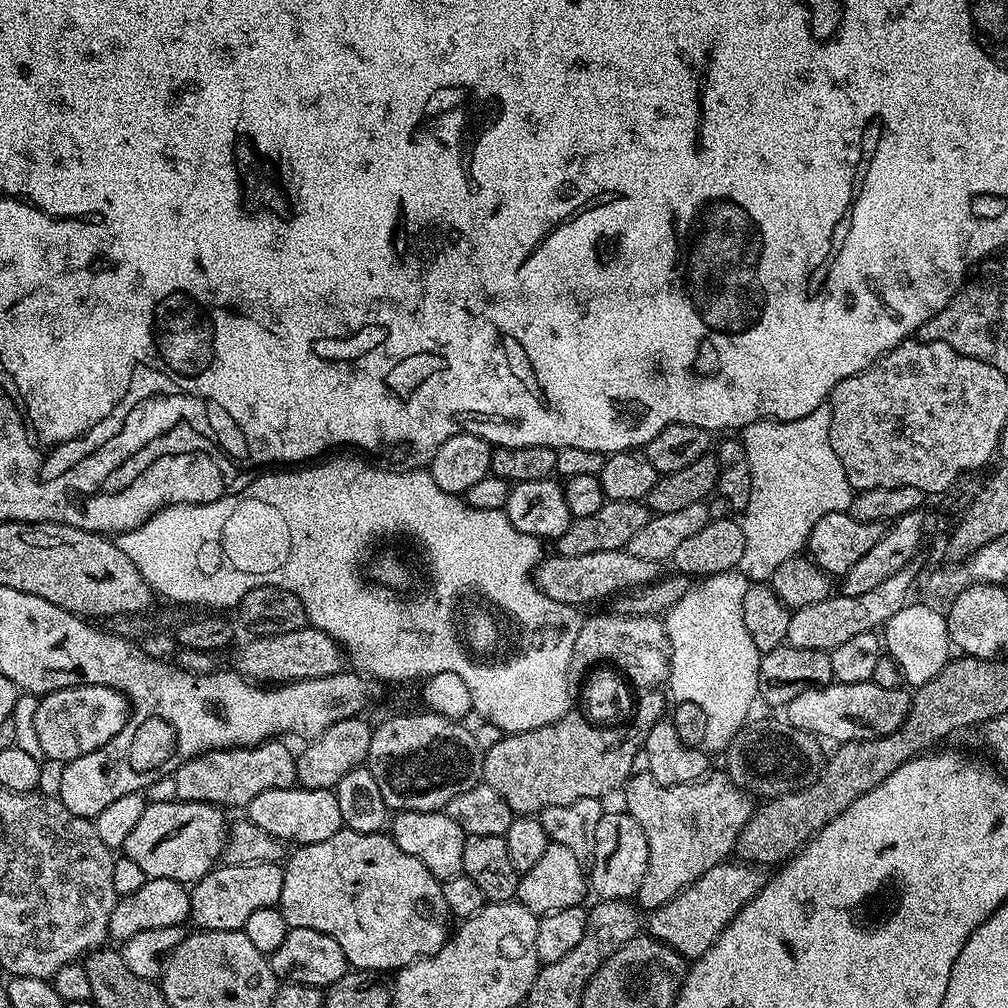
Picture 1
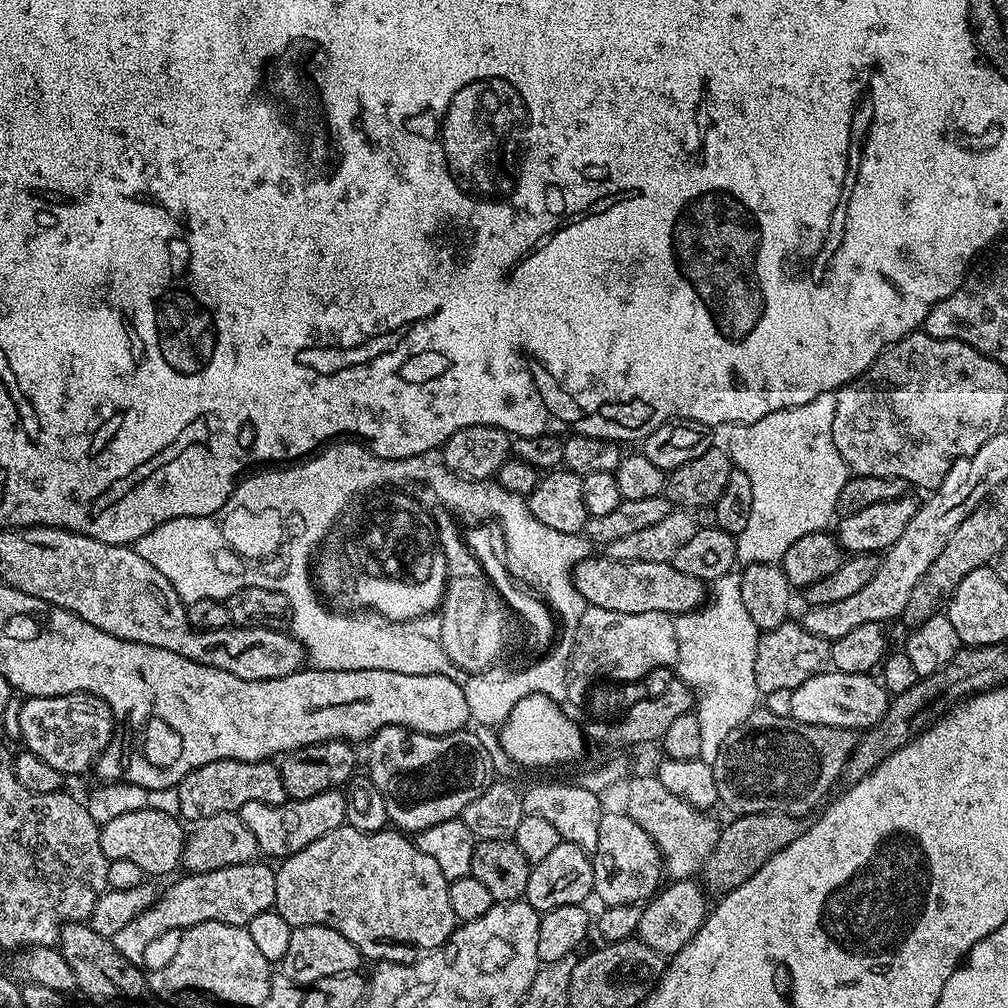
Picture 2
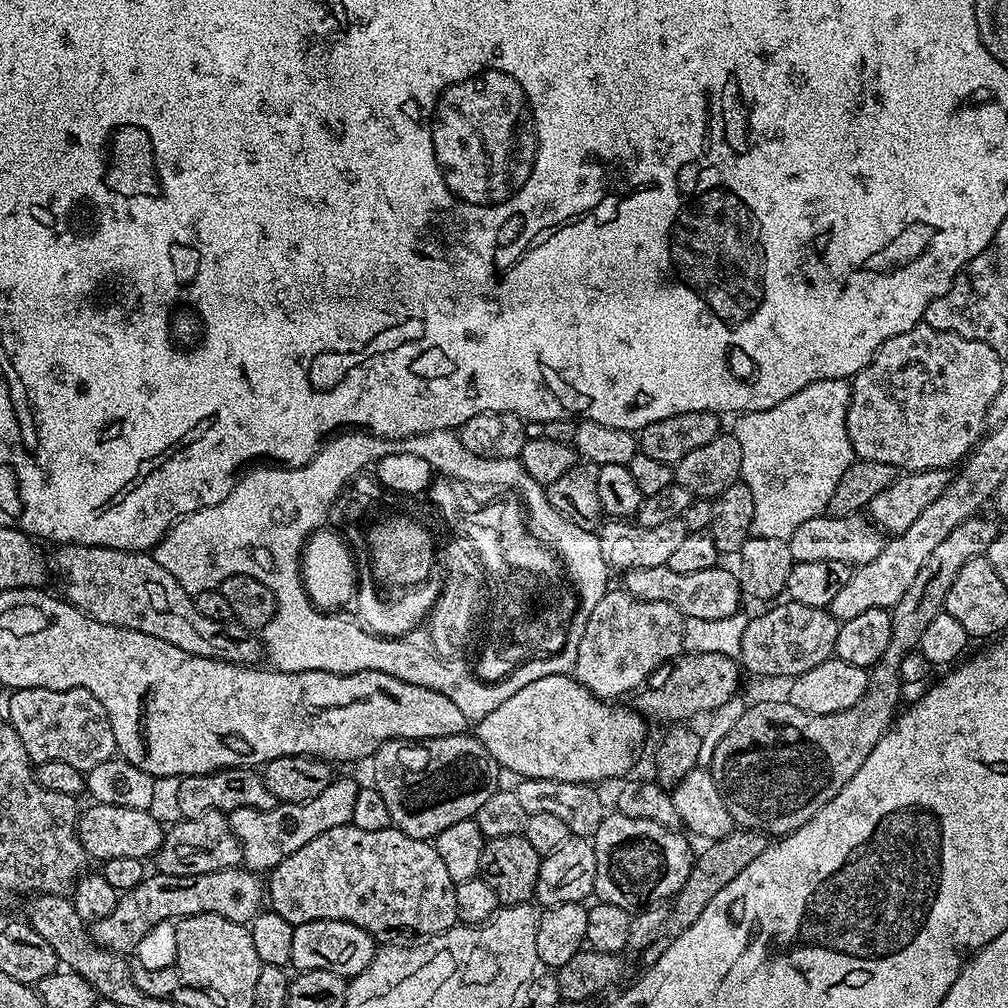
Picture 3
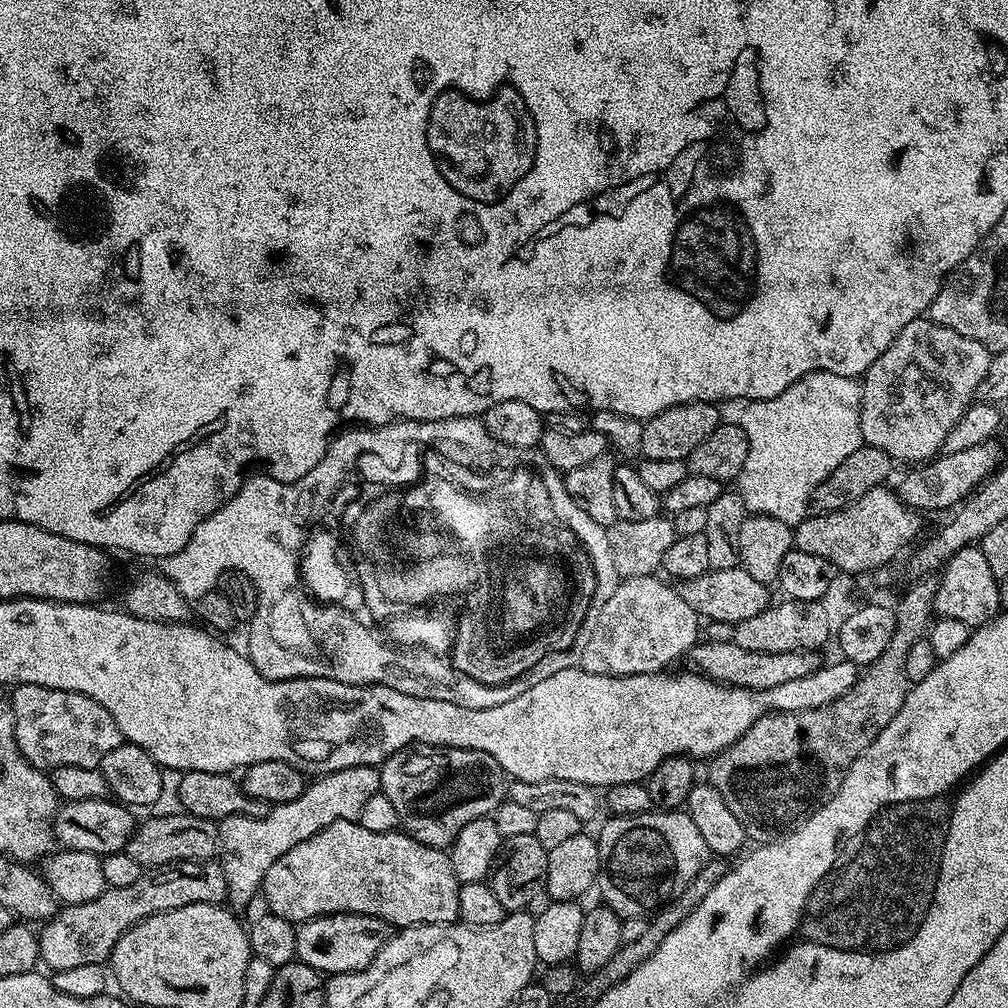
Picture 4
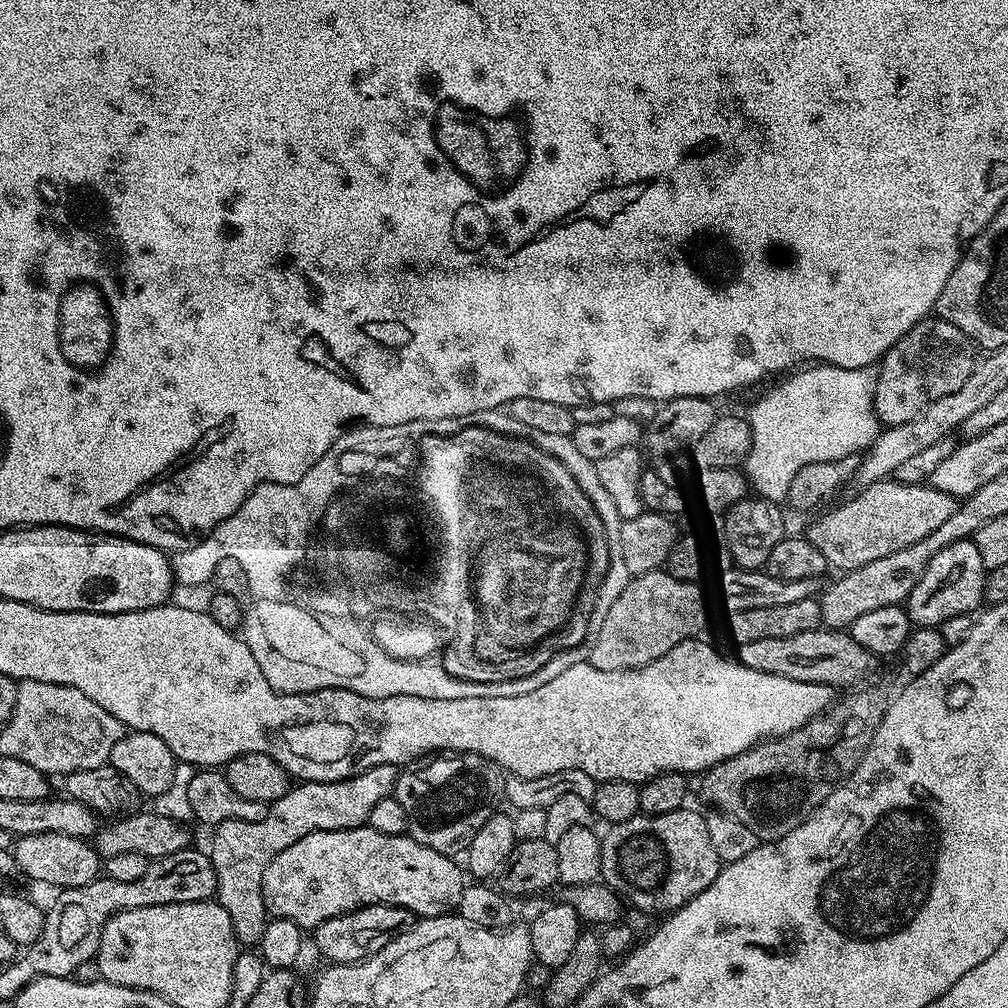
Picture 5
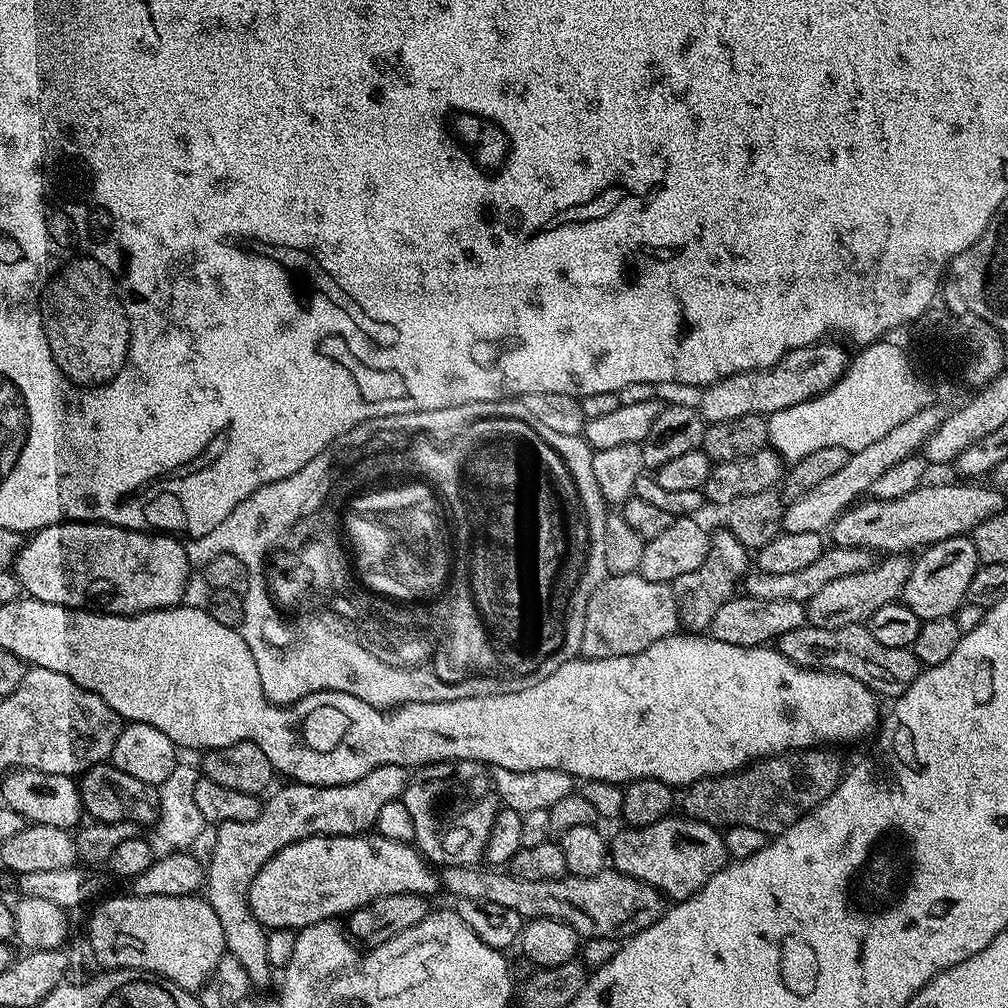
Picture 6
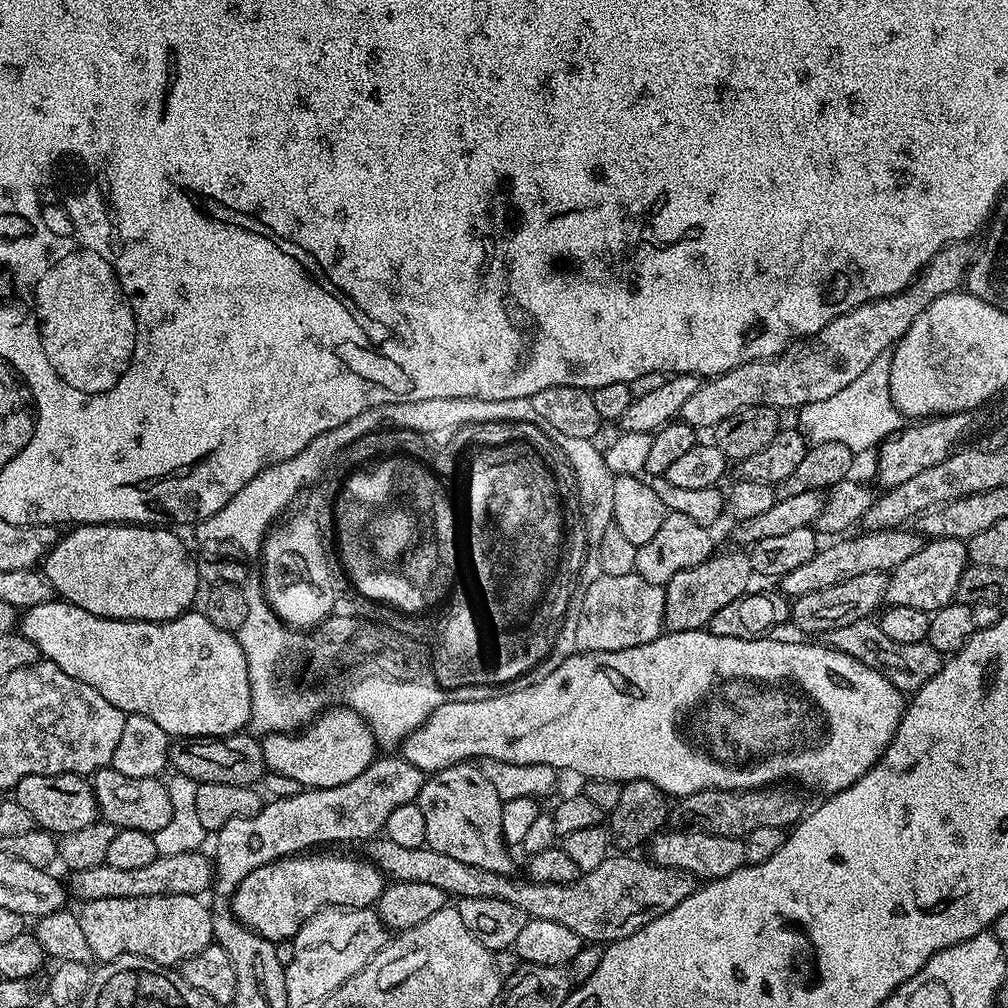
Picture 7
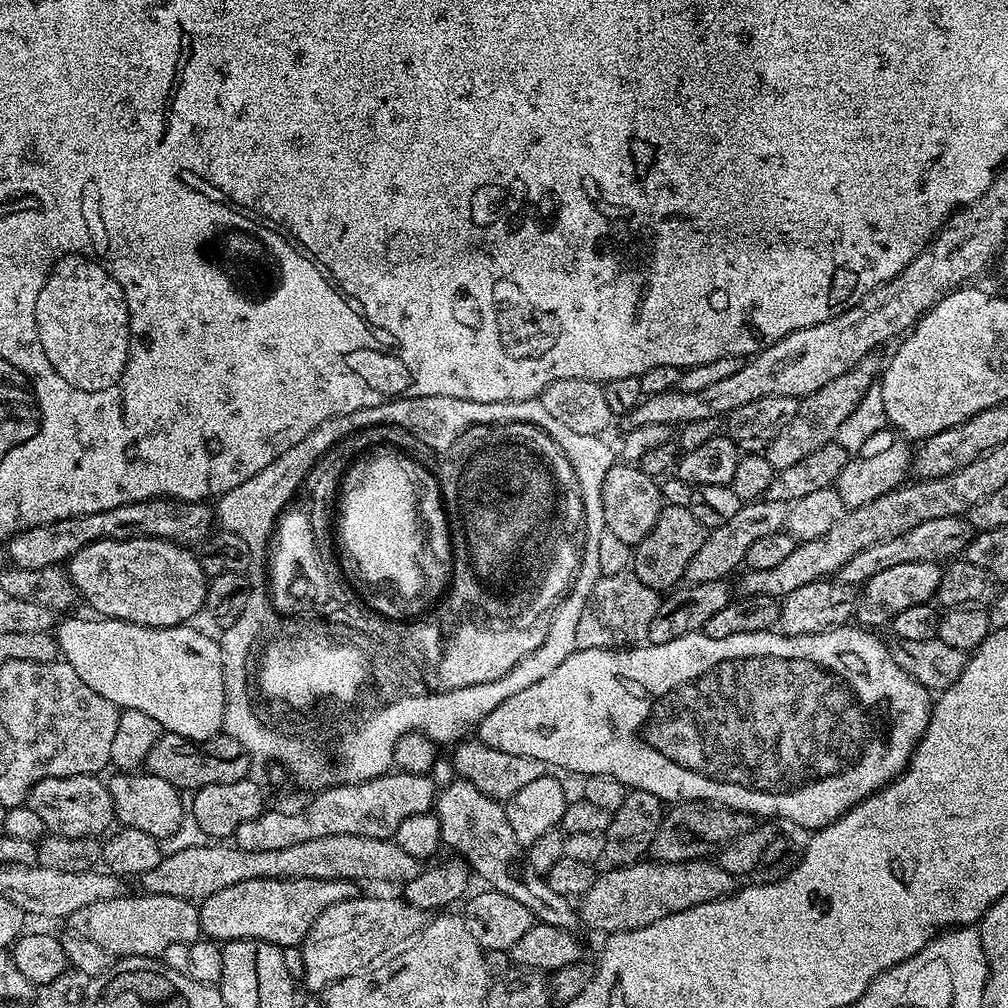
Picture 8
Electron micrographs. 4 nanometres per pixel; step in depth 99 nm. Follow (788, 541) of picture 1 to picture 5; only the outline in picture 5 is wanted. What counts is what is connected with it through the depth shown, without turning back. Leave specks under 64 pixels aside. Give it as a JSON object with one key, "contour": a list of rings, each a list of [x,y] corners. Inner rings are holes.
{"contour":[[[817,363],[815,366],[793,371],[786,379],[788,378],[780,388],[772,389],[746,412],[746,419],[752,430],[752,449],[746,461],[747,475],[754,485],[757,497],[777,502],[787,497],[788,487],[794,482],[794,476],[804,466],[863,453],[872,447],[882,431],[880,420],[876,417],[876,372],[871,367],[839,368],[833,364]]]}

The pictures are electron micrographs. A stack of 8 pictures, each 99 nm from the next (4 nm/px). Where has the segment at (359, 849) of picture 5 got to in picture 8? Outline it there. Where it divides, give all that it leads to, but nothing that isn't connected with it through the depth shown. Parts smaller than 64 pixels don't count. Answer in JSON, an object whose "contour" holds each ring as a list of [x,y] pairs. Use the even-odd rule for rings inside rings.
{"contour":[[[251,880],[250,882],[238,882],[238,886],[226,886],[226,890],[218,890],[218,894],[210,894],[205,900],[199,901],[200,930],[207,939],[217,942],[227,942],[229,940],[265,940],[271,944],[276,944],[282,949],[294,947],[303,944],[310,926],[314,926],[314,922],[318,918],[318,914],[322,914],[322,910],[326,910],[343,900],[352,900],[356,895],[358,895],[358,888],[351,880]]]}

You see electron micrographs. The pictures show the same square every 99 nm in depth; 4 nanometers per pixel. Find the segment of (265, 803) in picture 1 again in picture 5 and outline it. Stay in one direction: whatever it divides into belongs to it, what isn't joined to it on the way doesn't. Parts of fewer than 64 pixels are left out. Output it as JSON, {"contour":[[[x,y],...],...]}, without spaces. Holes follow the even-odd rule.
{"contour":[[[383,764],[345,780],[331,780],[325,784],[300,782],[289,787],[285,796],[268,805],[268,813],[262,822],[231,820],[215,825],[213,832],[216,833],[212,836],[210,847],[216,875],[215,899],[224,907],[226,914],[230,914],[234,934],[241,945],[259,945],[270,919],[262,894],[266,866],[270,866],[270,862],[274,862],[286,846],[294,846],[294,842],[298,842],[298,838],[306,838],[306,834],[367,825],[370,810],[374,810],[375,804],[395,793],[397,775],[397,765]]]}

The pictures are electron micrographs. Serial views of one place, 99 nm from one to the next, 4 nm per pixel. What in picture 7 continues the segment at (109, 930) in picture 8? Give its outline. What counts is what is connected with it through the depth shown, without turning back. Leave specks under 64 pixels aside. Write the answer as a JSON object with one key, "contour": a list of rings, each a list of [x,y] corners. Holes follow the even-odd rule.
{"contour":[[[162,894],[150,898],[98,898],[86,900],[79,905],[78,915],[82,934],[90,945],[93,957],[97,961],[107,962],[119,956],[145,956],[156,964],[165,966],[179,965],[186,958],[198,954],[206,945],[213,943],[211,907],[203,904],[200,896],[186,894]]]}

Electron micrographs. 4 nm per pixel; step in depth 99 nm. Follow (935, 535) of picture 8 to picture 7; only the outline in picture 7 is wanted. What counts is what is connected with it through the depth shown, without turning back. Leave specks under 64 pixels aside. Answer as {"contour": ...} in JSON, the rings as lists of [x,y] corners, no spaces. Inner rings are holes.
{"contour":[[[907,527],[887,528],[881,532],[861,531],[861,536],[845,535],[835,542],[821,547],[810,558],[798,566],[798,570],[790,570],[790,574],[779,577],[779,591],[785,597],[795,598],[802,594],[814,594],[814,590],[826,590],[826,586],[834,586],[838,582],[846,582],[846,578],[855,578],[862,574],[874,574],[875,572],[892,573],[895,568],[902,566],[910,554],[918,554],[918,550],[926,542],[925,537],[919,531],[908,532]]]}

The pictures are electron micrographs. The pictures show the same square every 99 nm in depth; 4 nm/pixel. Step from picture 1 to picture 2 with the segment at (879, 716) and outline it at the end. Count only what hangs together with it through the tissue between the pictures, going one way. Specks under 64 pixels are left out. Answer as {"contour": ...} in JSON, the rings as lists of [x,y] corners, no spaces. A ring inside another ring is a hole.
{"contour":[[[839,666],[818,670],[818,674],[810,674],[806,682],[791,689],[790,711],[798,718],[826,724],[851,724],[867,721],[869,719],[867,716],[875,717],[882,708],[880,684],[875,680],[876,678],[871,672],[846,670]]]}

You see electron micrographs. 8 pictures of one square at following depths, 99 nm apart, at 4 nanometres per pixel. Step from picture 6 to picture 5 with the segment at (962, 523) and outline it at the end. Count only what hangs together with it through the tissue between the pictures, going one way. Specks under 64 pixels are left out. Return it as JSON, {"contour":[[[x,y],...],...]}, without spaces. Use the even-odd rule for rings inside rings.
{"contour":[[[889,478],[865,484],[859,491],[845,504],[824,513],[806,531],[806,539],[826,554],[833,569],[861,568],[866,562],[874,562],[874,558],[886,558],[886,554],[894,554],[894,550],[902,550],[938,530],[958,507],[957,497],[933,488],[928,482],[902,484]]]}

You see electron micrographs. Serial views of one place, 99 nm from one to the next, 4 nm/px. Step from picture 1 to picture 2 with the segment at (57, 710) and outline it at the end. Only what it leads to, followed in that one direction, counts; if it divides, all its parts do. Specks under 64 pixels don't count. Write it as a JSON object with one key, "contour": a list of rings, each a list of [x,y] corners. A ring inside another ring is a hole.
{"contour":[[[55,692],[54,694],[27,694],[19,697],[14,708],[14,728],[20,738],[19,747],[50,766],[58,766],[69,777],[83,772],[92,774],[101,767],[108,751],[110,718],[104,703],[89,692]]]}

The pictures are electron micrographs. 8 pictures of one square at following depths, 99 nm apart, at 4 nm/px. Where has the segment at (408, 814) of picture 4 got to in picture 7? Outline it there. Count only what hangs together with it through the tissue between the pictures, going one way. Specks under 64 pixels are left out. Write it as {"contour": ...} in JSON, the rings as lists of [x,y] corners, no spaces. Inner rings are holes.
{"contour":[[[461,762],[431,773],[425,779],[418,803],[426,817],[427,847],[438,850],[438,854],[450,854],[450,858],[458,858],[458,862],[494,870],[494,874],[513,875],[510,845],[502,834],[504,801],[479,766]]]}

